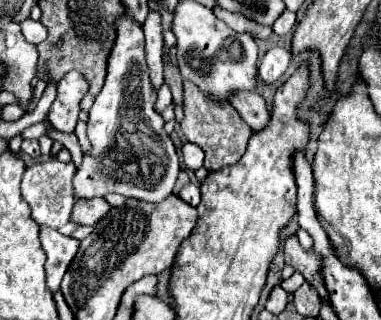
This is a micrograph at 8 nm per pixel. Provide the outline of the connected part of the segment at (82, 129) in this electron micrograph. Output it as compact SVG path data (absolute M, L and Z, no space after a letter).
M79 120L75 128L75 133L81 145L82 153L88 153L90 151L90 143L86 134L86 123Z

